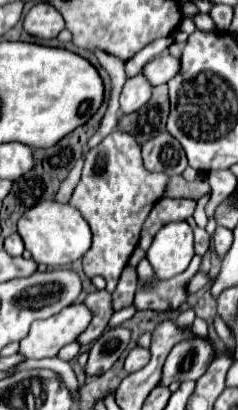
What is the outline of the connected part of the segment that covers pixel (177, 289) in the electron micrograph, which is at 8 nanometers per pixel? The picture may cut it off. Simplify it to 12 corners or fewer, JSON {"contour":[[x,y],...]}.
{"contour":[[194,256],[176,280],[138,286],[136,308],[158,312],[186,302],[186,282],[198,272],[202,258]]}

